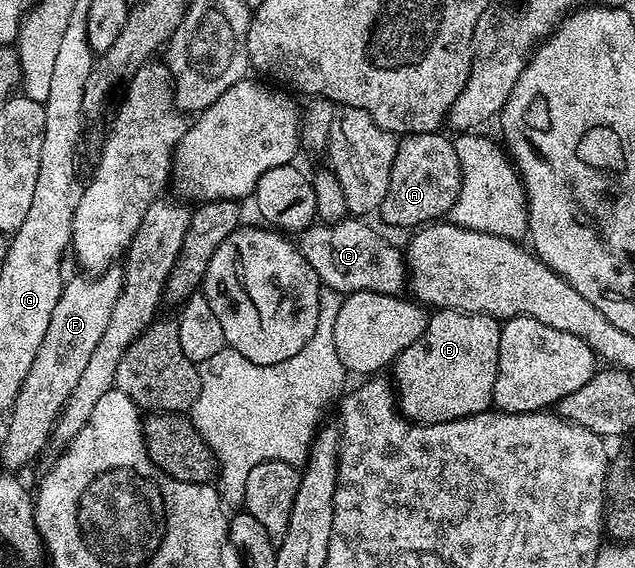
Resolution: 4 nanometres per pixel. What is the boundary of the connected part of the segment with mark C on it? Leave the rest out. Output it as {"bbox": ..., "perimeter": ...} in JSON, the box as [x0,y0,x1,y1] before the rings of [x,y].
{"bbox":[297,216,409,296],"perimeter":[[[343,216],[340,222],[327,222],[324,226],[312,224],[298,235],[297,245],[300,252],[309,260],[313,272],[317,272],[320,283],[328,290],[336,290],[341,296],[355,292],[377,292],[402,295],[409,282],[407,259],[404,251],[391,242],[386,242],[373,227],[370,221],[359,216]]]}

